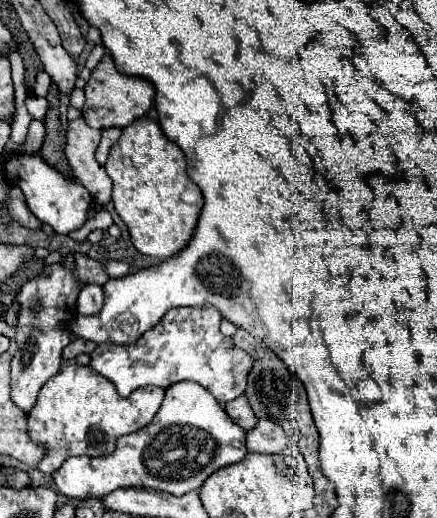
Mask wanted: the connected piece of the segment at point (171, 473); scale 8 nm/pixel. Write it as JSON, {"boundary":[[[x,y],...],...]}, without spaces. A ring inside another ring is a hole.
{"boundary":[[[180,381],[166,389],[156,419],[140,431],[120,437],[114,453],[104,457],[68,457],[52,477],[56,489],[72,499],[102,497],[124,487],[146,487],[170,495],[184,495],[198,491],[220,467],[242,461],[248,453],[244,435],[246,431],[228,417],[224,407],[204,387],[192,381]],[[178,447],[188,451],[184,461],[168,463],[162,459],[164,453]]]}

